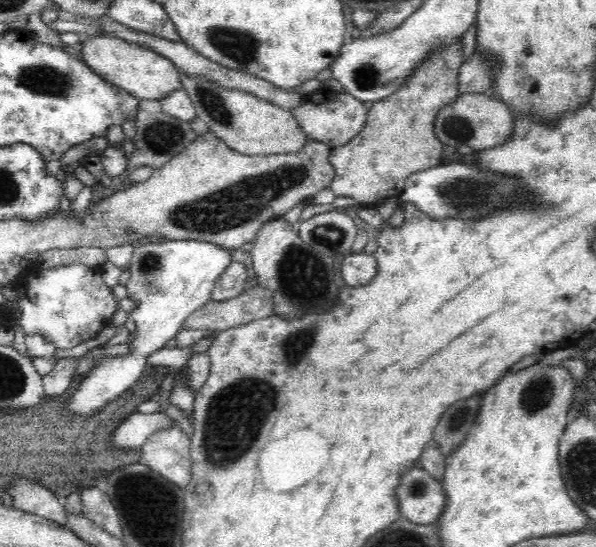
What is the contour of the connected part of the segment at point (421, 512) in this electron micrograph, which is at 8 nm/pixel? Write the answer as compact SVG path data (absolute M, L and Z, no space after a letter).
M423 468L407 471L399 479L395 495L399 497L400 517L421 525L435 524L446 511L445 486Z

